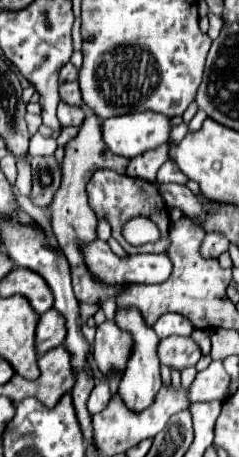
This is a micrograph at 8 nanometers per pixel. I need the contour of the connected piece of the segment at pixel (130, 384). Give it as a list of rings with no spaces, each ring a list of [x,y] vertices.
[[[117,309],[117,317],[115,317],[115,323],[129,331],[133,335],[133,353],[131,353],[131,359],[127,363],[127,371],[119,383],[119,397],[123,399],[123,403],[127,405],[127,409],[131,409],[133,413],[139,413],[143,409],[147,409],[149,405],[153,405],[155,401],[155,393],[159,393],[161,389],[161,375],[159,375],[159,359],[157,359],[157,335],[151,327],[145,325],[143,317],[139,315],[137,309]]]

